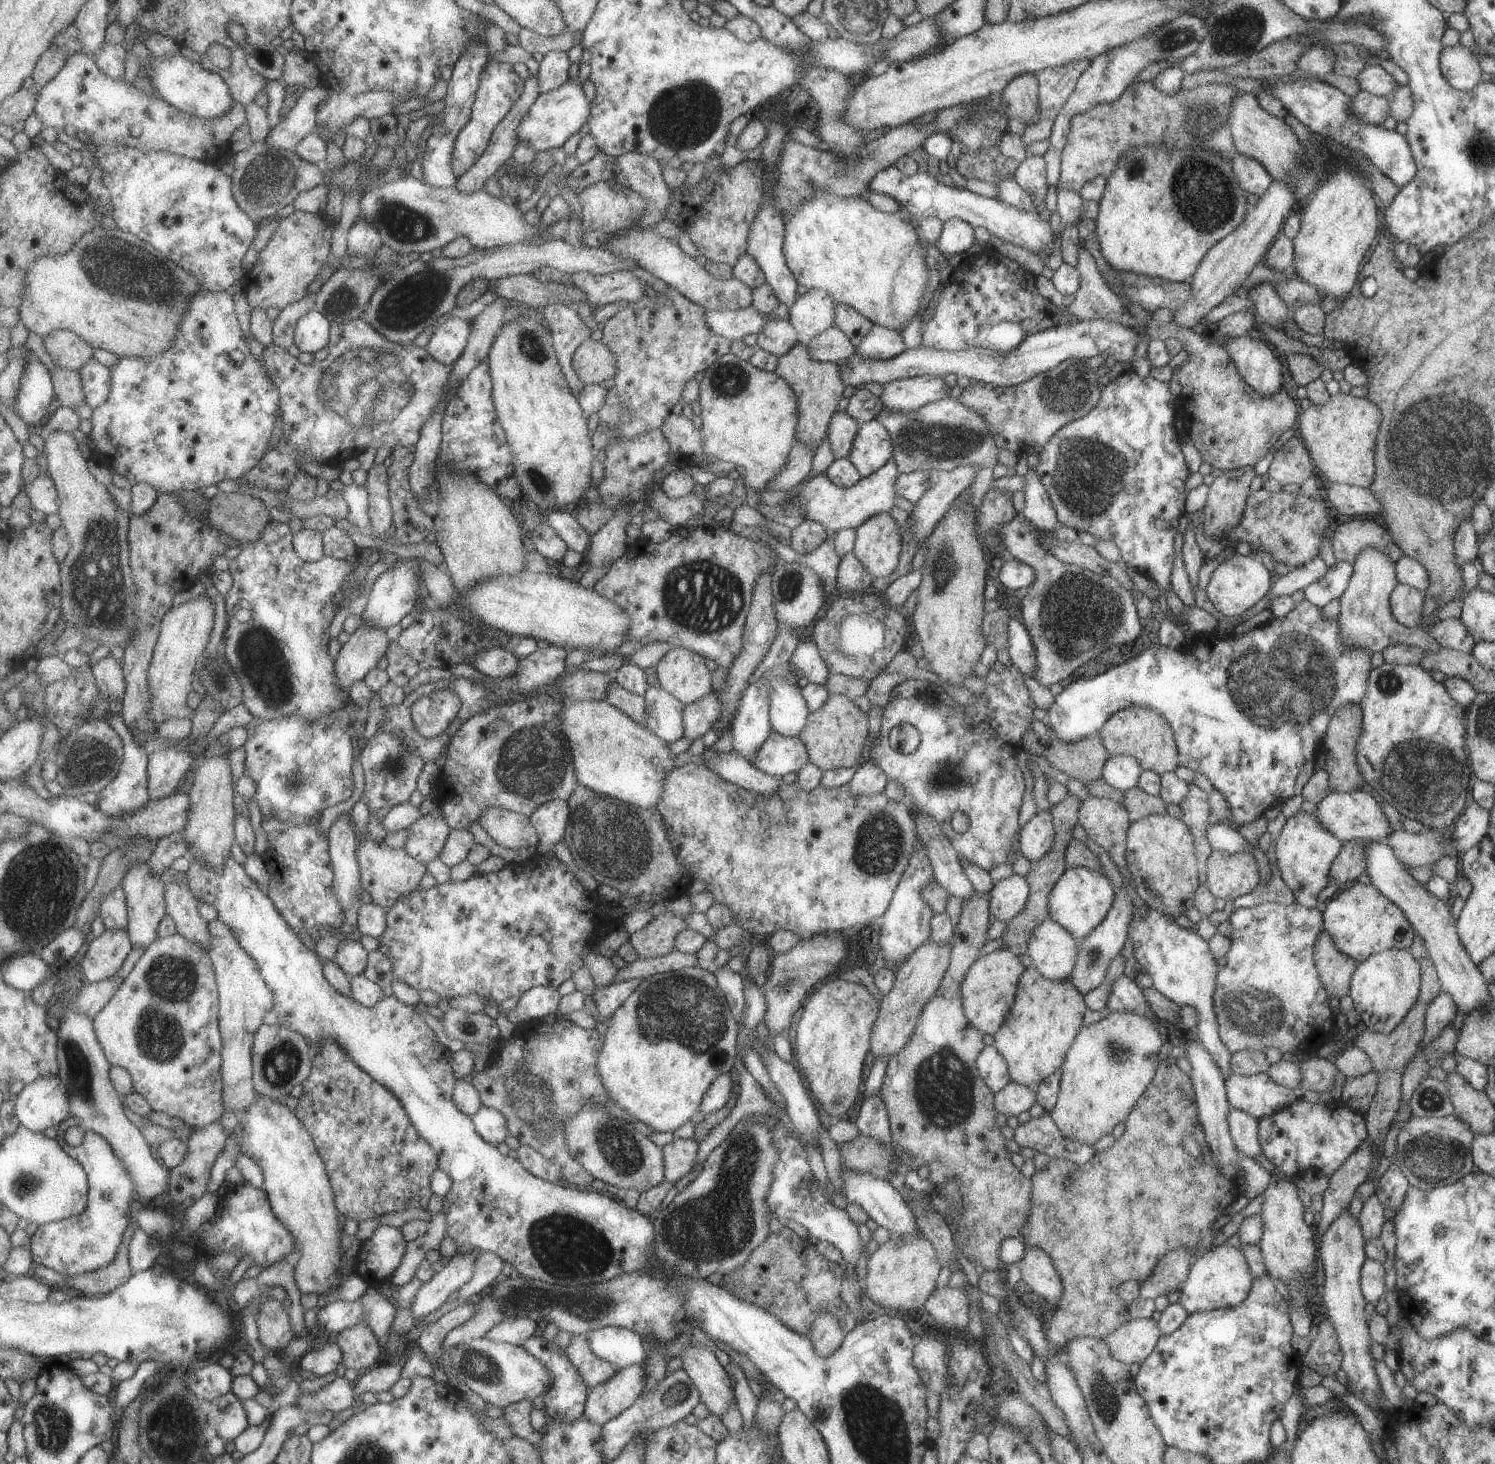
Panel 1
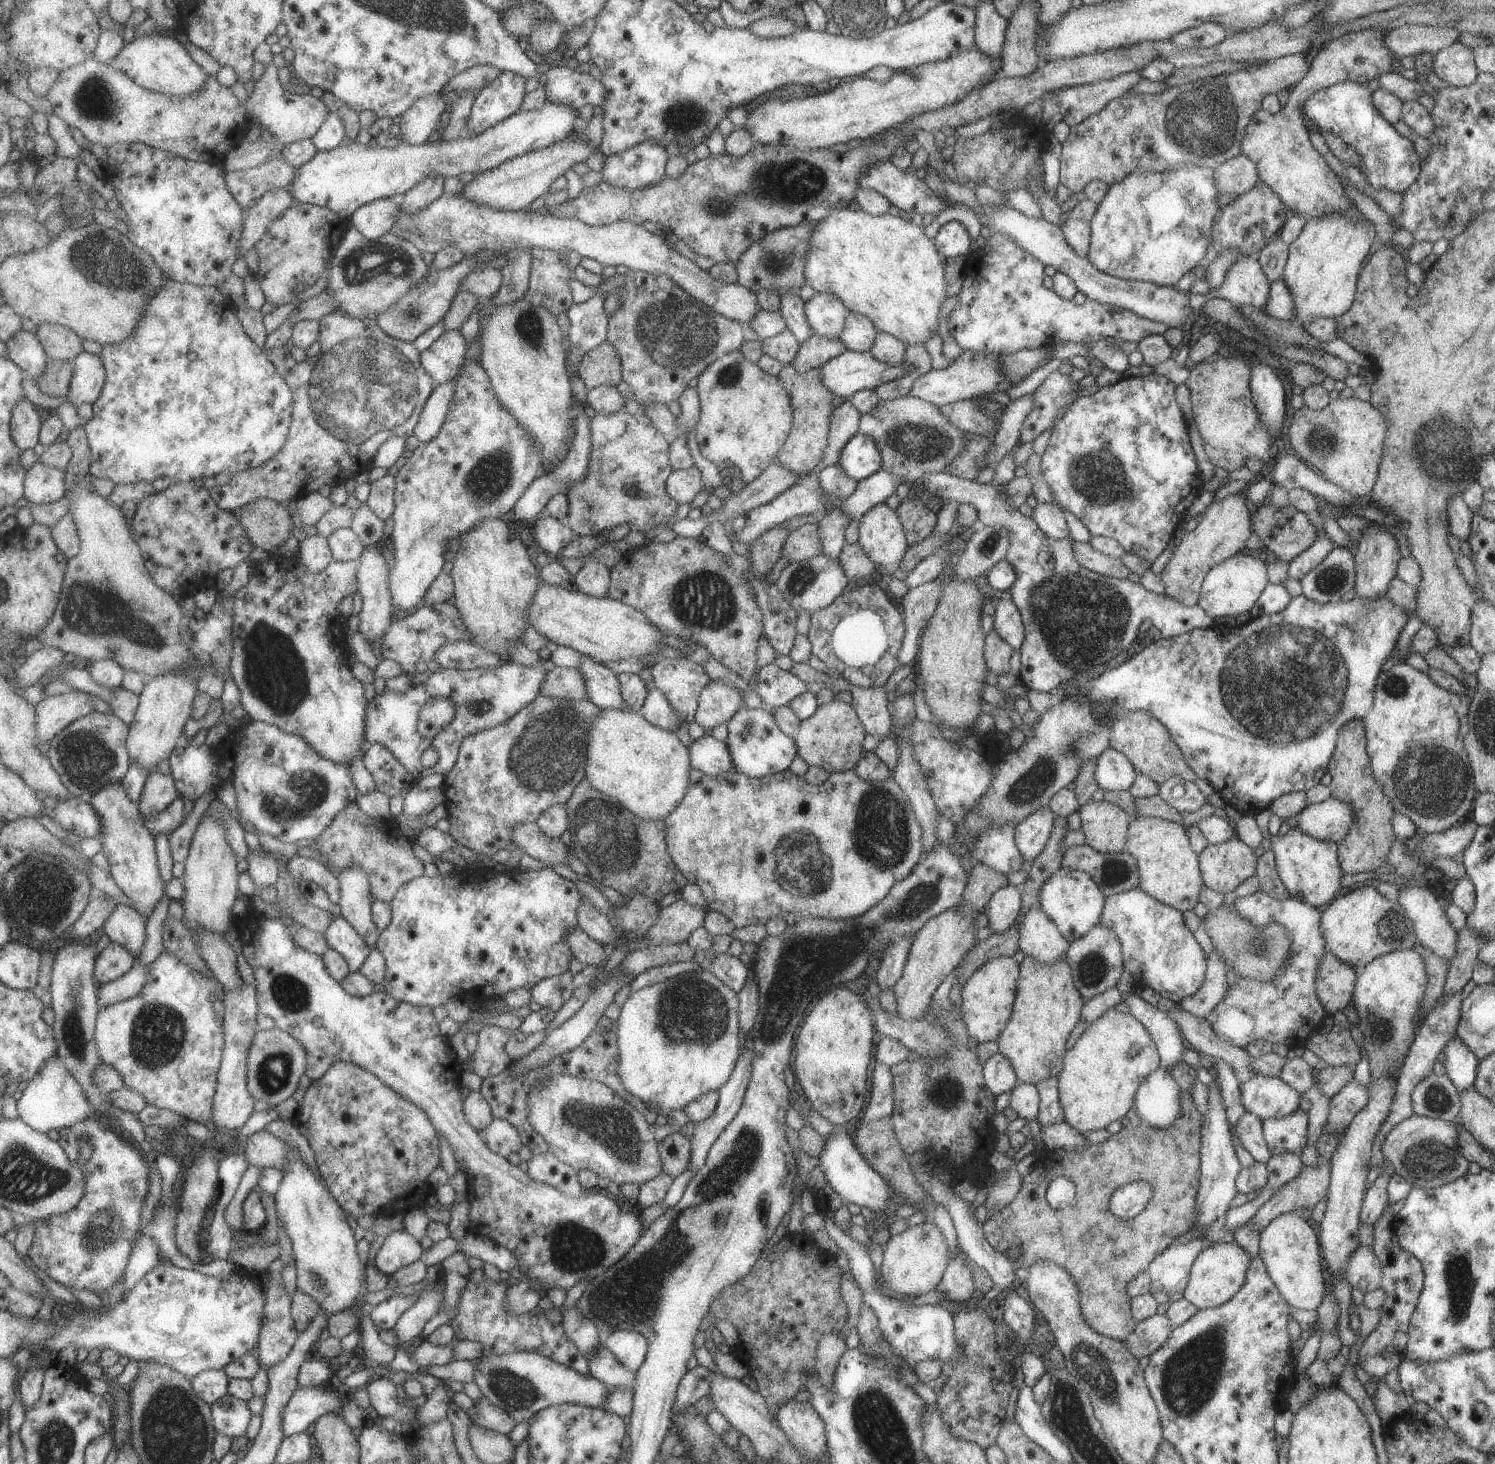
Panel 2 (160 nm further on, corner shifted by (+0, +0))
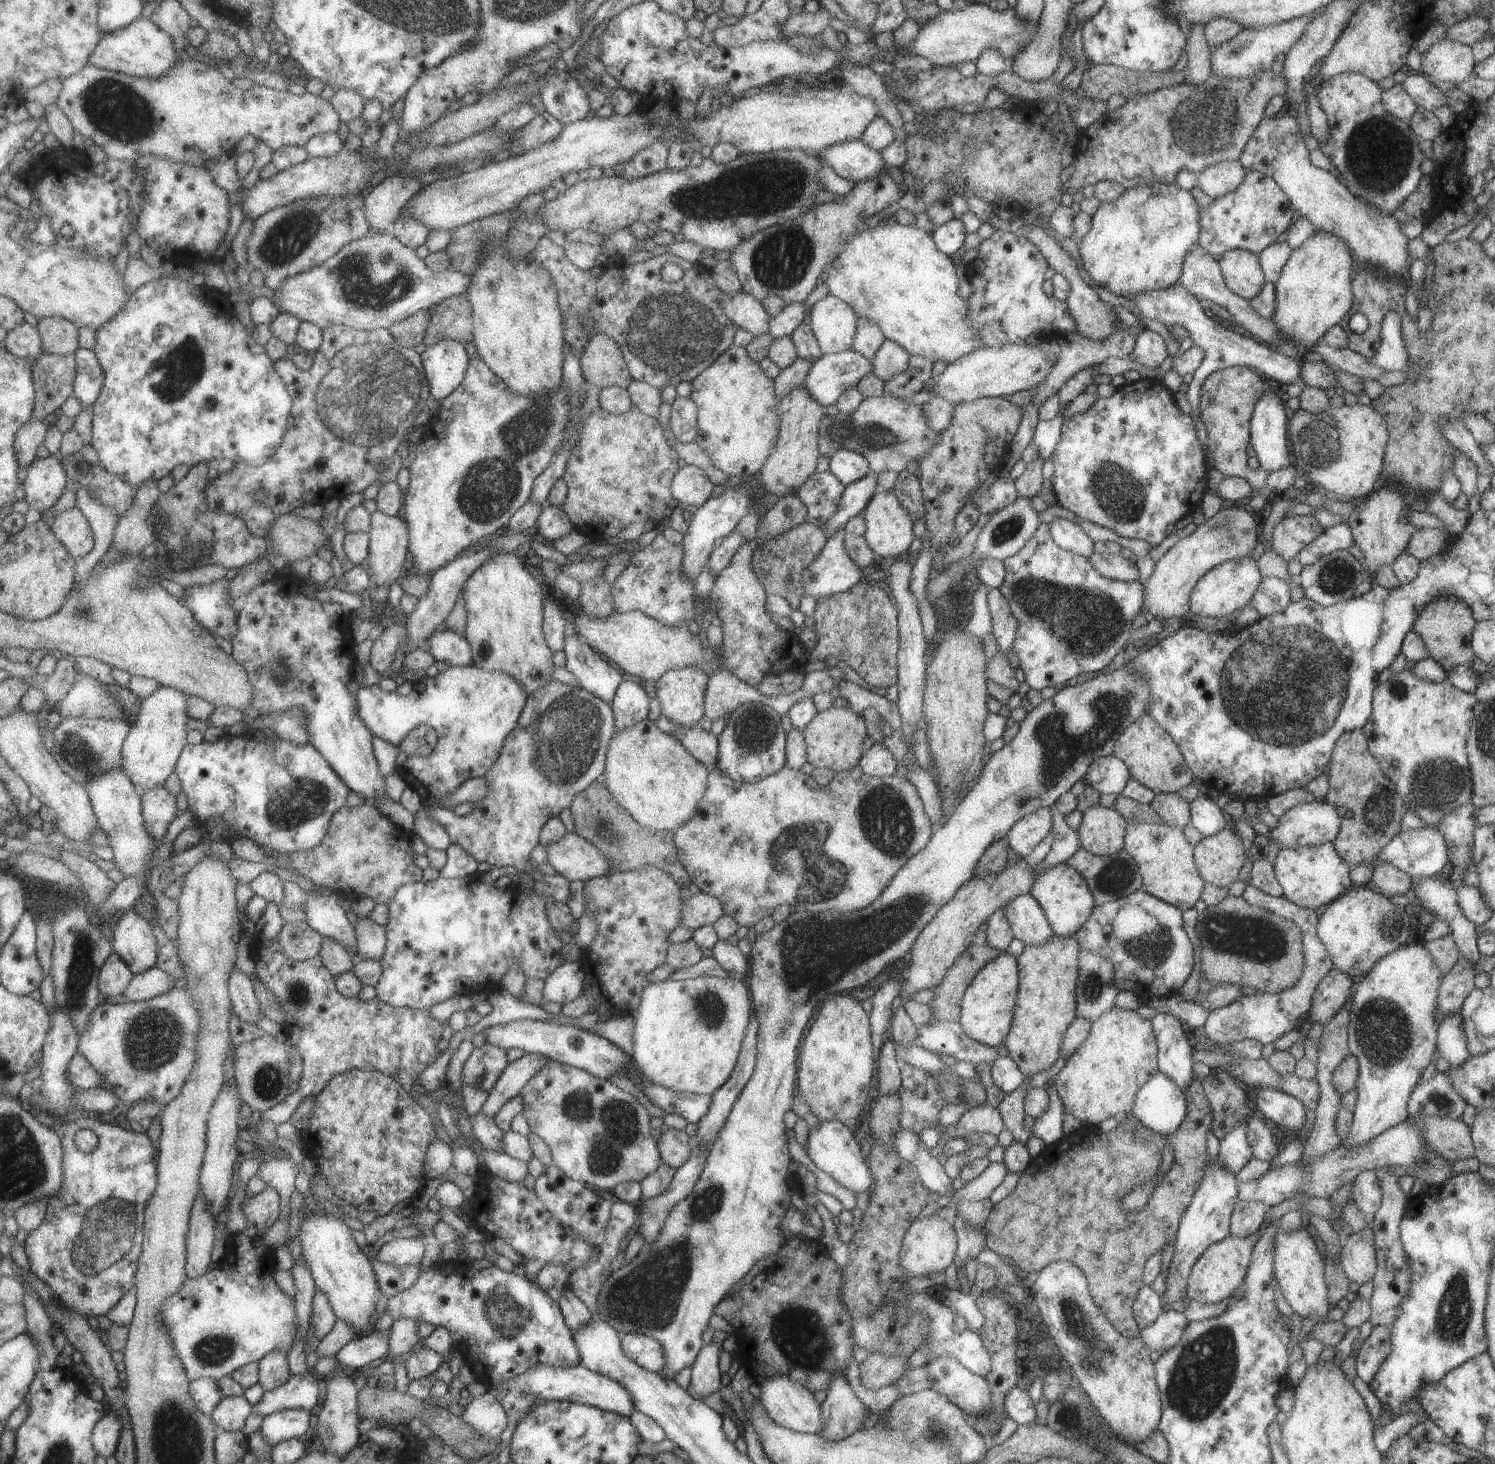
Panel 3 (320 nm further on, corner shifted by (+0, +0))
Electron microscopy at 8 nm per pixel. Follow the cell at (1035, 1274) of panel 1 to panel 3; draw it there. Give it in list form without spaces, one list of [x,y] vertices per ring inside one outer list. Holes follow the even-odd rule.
[[[1065,1261],[1051,1262],[1051,1264],[1047,1264],[1047,1266],[1043,1266],[1041,1270],[1039,1270],[1039,1274],[1035,1279],[1035,1282],[1026,1284],[1027,1292],[1030,1296],[1033,1297],[1033,1300],[1036,1303],[1039,1312],[1040,1322],[1045,1325],[1047,1328],[1047,1334],[1051,1339],[1053,1339],[1053,1343],[1055,1344],[1055,1348],[1059,1350],[1060,1358],[1063,1361],[1064,1365],[1069,1370],[1070,1374],[1073,1378],[1077,1379],[1079,1382],[1080,1388],[1085,1392],[1085,1395],[1089,1398],[1092,1407],[1096,1410],[1100,1419],[1104,1421],[1108,1426],[1108,1432],[1116,1436],[1117,1439],[1125,1440],[1126,1445],[1130,1444],[1139,1444],[1143,1442],[1143,1440],[1147,1440],[1147,1436],[1151,1436],[1153,1432],[1157,1432],[1157,1424],[1159,1423],[1161,1417],[1161,1404],[1159,1400],[1159,1392],[1157,1390],[1157,1386],[1155,1385],[1155,1376],[1154,1376],[1154,1366],[1153,1362],[1151,1362],[1149,1355],[1150,1352],[1147,1348],[1143,1348],[1143,1344],[1141,1344],[1141,1340],[1139,1337],[1137,1338],[1125,1338],[1119,1334],[1107,1322],[1107,1318],[1099,1312],[1099,1308],[1096,1308],[1095,1304],[1093,1304],[1093,1300],[1091,1300],[1091,1296],[1089,1296],[1089,1290],[1087,1286],[1087,1280],[1085,1276],[1083,1276],[1083,1272],[1079,1271],[1079,1268],[1073,1264],[1067,1264]]]

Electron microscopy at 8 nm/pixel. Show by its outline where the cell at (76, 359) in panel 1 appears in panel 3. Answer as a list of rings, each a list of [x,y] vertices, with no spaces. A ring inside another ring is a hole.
[[[59,316],[47,317],[38,321],[44,351],[53,355],[69,356],[76,354],[80,346],[80,328],[73,322]]]

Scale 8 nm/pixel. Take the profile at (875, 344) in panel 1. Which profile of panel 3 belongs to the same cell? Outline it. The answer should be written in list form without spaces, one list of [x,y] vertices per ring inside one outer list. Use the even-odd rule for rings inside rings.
[[[888,339],[883,340],[871,360],[872,374],[881,381],[889,380],[891,376],[897,376],[908,370],[908,353],[899,344]]]

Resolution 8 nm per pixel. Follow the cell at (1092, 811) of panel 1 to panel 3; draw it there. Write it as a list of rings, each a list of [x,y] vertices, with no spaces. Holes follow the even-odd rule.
[[[1090,807],[1076,829],[1079,847],[1093,855],[1115,855],[1123,849],[1126,826],[1113,808]]]

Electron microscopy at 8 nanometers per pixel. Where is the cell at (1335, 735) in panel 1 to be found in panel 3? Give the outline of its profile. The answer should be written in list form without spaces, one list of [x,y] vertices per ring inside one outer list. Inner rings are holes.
[[[1361,729],[1343,732],[1337,738],[1327,770],[1329,792],[1325,801],[1335,808],[1341,820],[1332,843],[1335,853],[1350,869],[1371,864],[1401,831],[1401,816],[1407,810],[1391,782],[1381,772],[1377,760],[1368,752]]]

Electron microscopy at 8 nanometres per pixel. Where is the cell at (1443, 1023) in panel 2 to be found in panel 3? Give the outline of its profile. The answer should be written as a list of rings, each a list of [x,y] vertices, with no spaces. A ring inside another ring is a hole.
[[[1459,956],[1451,970],[1442,976],[1437,988],[1437,1004],[1433,1012],[1437,1024],[1441,1024],[1445,1016],[1460,1012],[1463,1002],[1474,990],[1473,977],[1475,975],[1473,964]]]

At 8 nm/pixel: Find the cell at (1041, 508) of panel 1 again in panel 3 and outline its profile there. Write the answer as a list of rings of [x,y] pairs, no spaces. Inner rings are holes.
[[[1056,518],[1047,524],[1051,540],[1059,548],[1089,558],[1093,554],[1093,542],[1075,522]]]

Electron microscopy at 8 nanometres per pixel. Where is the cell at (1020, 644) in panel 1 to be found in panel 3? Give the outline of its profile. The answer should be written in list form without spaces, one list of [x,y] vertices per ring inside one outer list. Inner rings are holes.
[[[989,588],[987,608],[991,616],[992,635],[995,637],[998,650],[1008,653],[1012,649],[1015,632],[1017,632],[1017,620],[1011,615],[1007,601],[1003,599],[998,588]]]

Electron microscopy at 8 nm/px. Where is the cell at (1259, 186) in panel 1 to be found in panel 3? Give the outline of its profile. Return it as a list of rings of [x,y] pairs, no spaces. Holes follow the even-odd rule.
[[[1239,160],[1222,161],[1196,174],[1196,185],[1209,198],[1215,199],[1238,188],[1245,173],[1246,169]]]

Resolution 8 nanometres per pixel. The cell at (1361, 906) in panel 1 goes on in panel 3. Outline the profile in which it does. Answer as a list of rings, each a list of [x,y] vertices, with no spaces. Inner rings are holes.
[[[1366,884],[1354,886],[1324,906],[1319,911],[1316,934],[1325,946],[1332,966],[1357,981],[1383,956],[1411,941],[1415,926],[1412,911],[1394,906],[1387,897]]]

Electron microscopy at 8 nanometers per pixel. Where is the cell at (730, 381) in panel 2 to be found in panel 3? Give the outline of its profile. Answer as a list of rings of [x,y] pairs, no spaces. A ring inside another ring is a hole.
[[[734,345],[727,348],[711,366],[691,380],[691,394],[688,398],[697,406],[698,436],[694,439],[695,443],[705,452],[711,465],[735,478],[758,475],[767,456],[775,448],[779,434],[779,406],[773,380],[767,378],[758,364],[749,359],[746,350]]]

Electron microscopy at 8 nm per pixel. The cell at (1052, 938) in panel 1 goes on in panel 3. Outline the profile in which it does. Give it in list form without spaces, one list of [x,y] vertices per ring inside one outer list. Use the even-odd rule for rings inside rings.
[[[1028,893],[1009,900],[1003,910],[1013,938],[1020,940],[1024,946],[1039,946],[1053,938],[1053,932],[1045,919],[1043,910]]]

